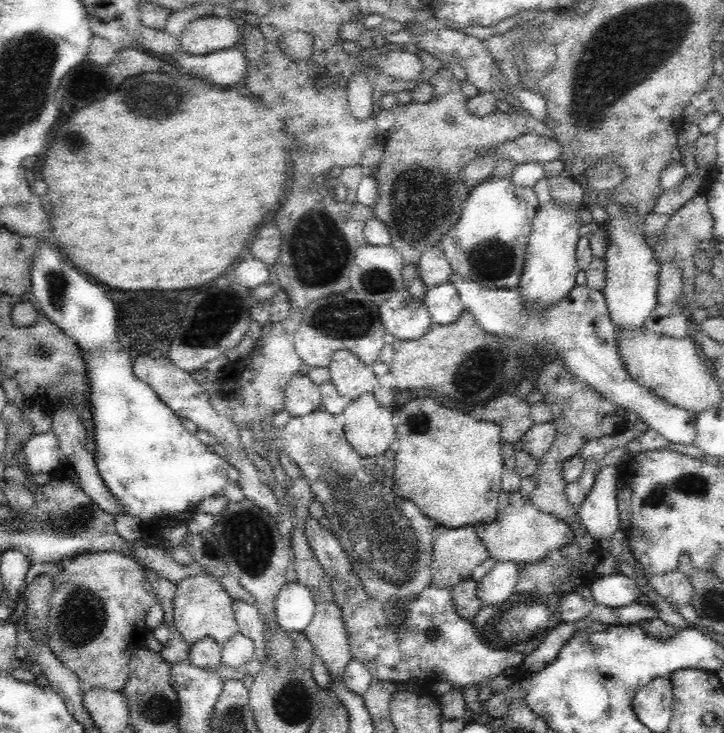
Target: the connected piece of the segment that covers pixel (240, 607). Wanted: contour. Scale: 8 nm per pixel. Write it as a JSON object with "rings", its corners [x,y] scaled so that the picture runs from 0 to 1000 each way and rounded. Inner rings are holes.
{"rings":[[[326,819],[322,820],[322,834],[330,862],[349,874],[354,902],[365,902],[367,899],[366,855],[356,839],[355,827]]]}

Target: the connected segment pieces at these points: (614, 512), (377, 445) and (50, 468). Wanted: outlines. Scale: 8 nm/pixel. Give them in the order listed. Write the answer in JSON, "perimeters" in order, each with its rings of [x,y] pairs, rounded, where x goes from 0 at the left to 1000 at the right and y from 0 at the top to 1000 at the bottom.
{"perimeters":[[[[831,633],[818,666],[797,693],[805,716],[823,737],[844,734],[859,715],[852,689],[855,640],[852,634]]],[[[508,536],[483,547],[483,551],[470,565],[477,598],[483,608],[501,623],[530,621],[537,610],[547,607],[544,570],[546,565],[540,557],[528,555],[517,539]]],[[[73,588],[46,592],[32,611],[40,647],[72,645],[84,633],[81,603]]]]}

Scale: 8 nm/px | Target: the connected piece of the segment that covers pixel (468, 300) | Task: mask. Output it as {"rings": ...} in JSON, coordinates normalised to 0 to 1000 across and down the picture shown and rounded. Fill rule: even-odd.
{"rings":[[[626,371],[622,381],[633,396],[642,423],[655,430],[660,445],[669,452],[681,457],[709,458],[754,476],[764,473],[767,483],[778,487],[790,510],[825,532],[837,546],[862,557],[872,570],[892,576],[896,585],[913,592],[921,603],[960,606],[963,566],[910,544],[898,531],[867,512],[854,484],[854,447],[843,434],[837,407],[830,397],[818,396],[811,389],[797,389],[775,413],[735,432],[720,409],[717,393],[671,392]]]}

